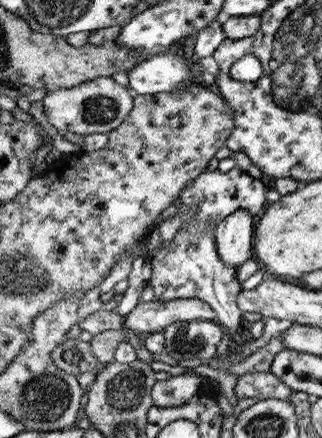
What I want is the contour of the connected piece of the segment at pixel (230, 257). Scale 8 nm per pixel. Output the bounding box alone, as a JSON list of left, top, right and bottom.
[216,209,256,268]

